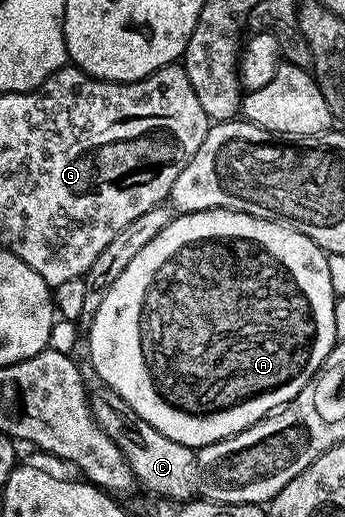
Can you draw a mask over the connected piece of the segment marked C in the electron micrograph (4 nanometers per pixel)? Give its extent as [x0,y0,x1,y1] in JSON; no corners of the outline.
[90,388,198,501]

